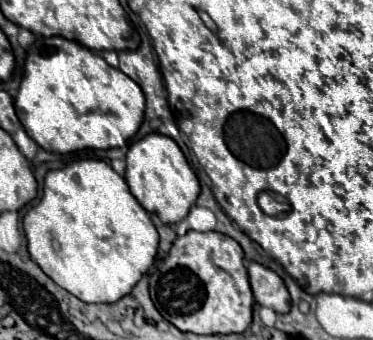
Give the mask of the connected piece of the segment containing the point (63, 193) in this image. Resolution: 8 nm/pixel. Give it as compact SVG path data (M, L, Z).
M82 159L48 171L38 205L22 219L32 261L62 289L86 303L116 303L152 267L158 231L148 211L106 161Z

